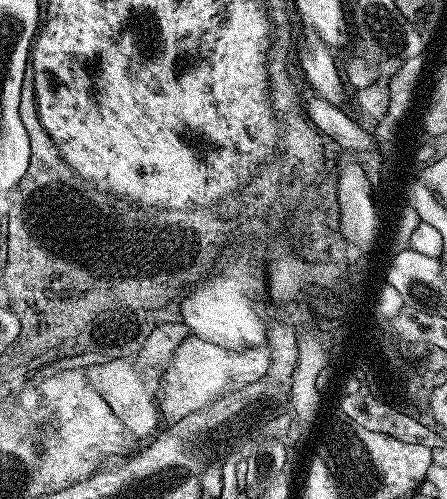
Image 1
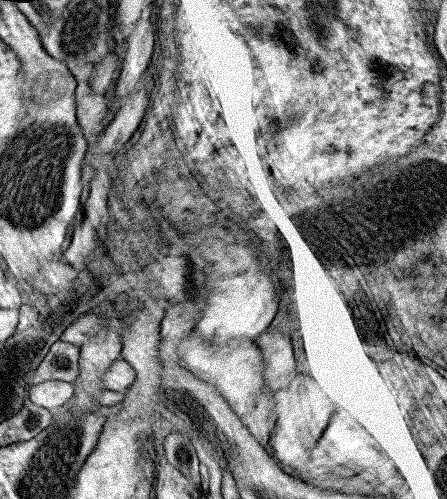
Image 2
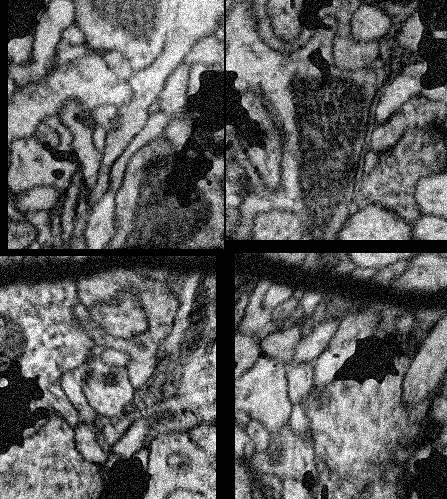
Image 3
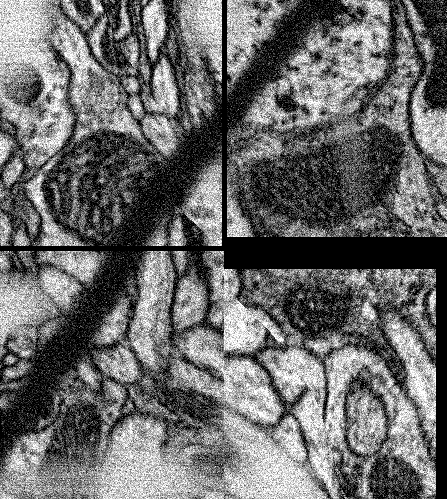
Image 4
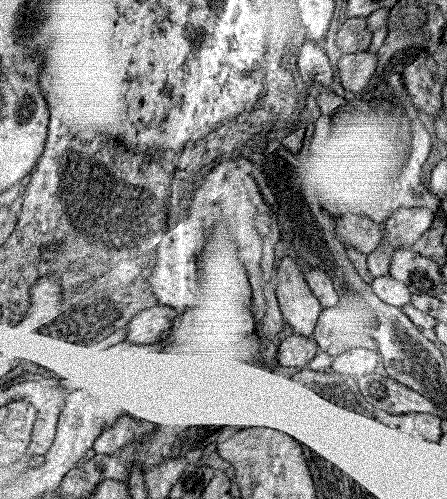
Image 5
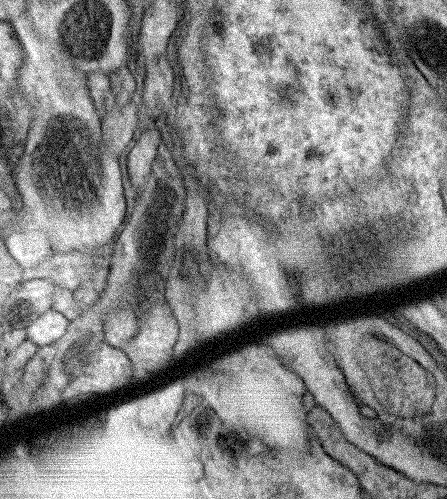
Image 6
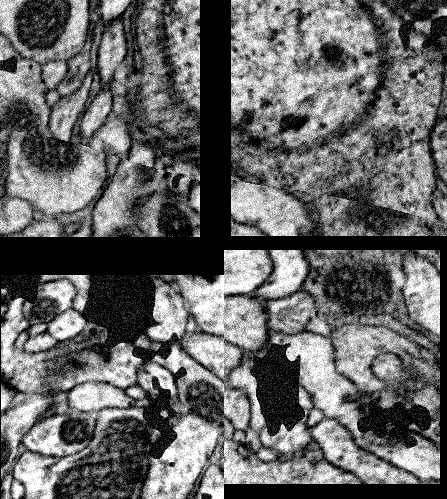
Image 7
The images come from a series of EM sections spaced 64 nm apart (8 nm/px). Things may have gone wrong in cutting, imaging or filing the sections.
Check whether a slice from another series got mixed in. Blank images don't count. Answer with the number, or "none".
3

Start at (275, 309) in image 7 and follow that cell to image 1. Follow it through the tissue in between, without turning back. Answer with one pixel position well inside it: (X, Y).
(153, 355)

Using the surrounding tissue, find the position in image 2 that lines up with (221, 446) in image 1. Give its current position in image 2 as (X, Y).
(223, 455)

